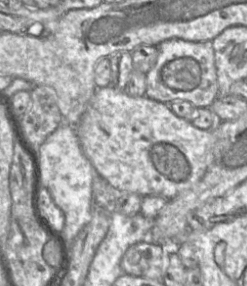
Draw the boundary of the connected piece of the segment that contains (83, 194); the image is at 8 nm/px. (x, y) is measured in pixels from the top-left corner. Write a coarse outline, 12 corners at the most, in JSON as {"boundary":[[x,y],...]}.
{"boundary":[[66,122],[36,152],[68,248],[91,220],[92,180]]}

